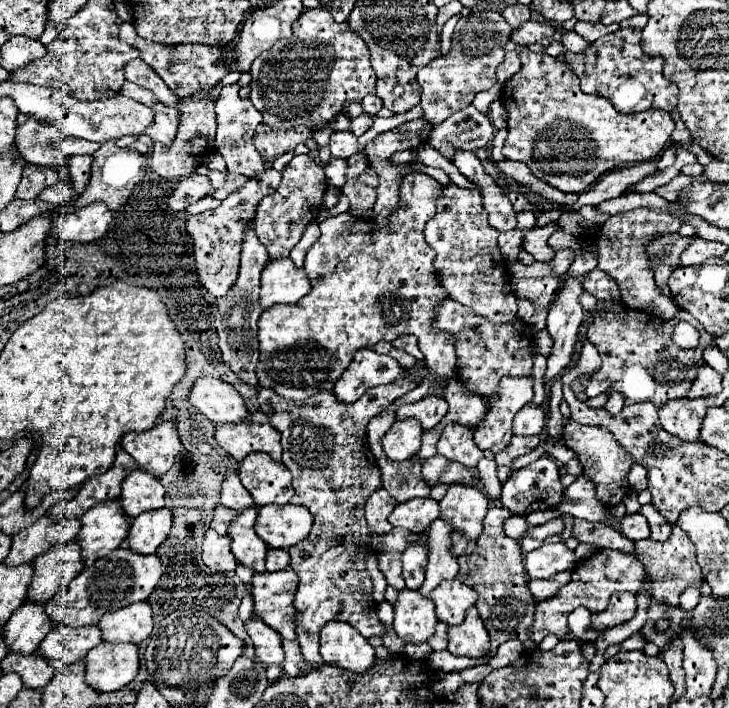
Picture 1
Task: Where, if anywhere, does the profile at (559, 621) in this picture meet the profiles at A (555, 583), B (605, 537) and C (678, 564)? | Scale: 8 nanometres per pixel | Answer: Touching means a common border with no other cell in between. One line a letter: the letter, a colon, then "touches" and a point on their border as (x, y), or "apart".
A: touches (558, 589)
B: touches (615, 549)
C: touches (642, 564)

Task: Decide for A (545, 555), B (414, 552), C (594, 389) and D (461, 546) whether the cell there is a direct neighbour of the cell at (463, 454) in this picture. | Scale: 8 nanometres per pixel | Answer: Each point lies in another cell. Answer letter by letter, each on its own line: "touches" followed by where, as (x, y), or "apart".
A: apart
B: apart
C: apart
D: apart

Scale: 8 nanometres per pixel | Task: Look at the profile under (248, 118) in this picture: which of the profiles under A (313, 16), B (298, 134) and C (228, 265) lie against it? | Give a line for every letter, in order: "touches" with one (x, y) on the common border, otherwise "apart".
A: touches (256, 108)
B: touches (255, 144)
C: touches (258, 172)

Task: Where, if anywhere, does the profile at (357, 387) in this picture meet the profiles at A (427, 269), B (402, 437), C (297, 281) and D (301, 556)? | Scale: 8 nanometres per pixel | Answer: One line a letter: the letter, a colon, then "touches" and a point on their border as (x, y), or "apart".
A: touches (349, 364)
B: apart
C: apart
D: touches (367, 390)

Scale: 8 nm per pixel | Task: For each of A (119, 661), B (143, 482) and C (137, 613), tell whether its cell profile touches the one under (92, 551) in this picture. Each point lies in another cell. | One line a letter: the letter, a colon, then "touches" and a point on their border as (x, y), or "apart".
A: apart
B: touches (123, 510)
C: apart

